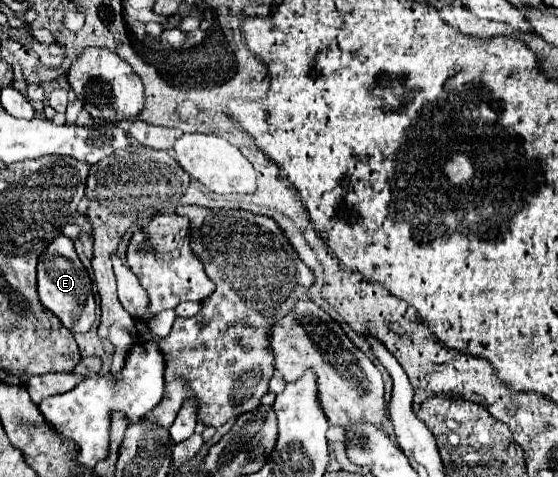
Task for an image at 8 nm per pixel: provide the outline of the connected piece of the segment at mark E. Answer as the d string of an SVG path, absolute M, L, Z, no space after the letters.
M65 235L55 237L41 253L37 265L37 291L45 309L49 309L65 327L77 333L77 325L93 325L95 297L91 291L91 279L83 263L79 261L73 241Z

